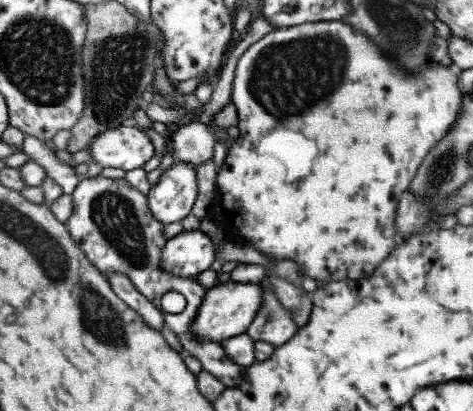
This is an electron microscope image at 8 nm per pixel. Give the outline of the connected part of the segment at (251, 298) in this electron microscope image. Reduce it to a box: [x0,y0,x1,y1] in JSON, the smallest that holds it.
[193,280,264,342]

